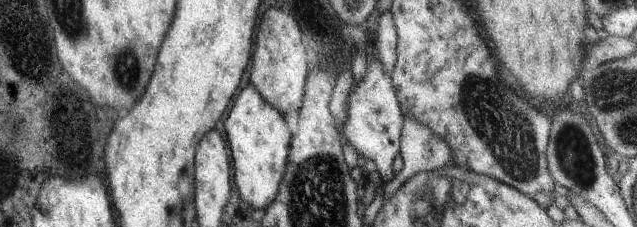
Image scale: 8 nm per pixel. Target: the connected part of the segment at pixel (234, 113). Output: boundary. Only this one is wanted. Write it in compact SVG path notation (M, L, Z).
M248 83L235 97L223 121L225 137L233 160L233 183L237 188L239 199L248 205L247 210L263 211L277 193L290 144L289 128L283 117L278 109L269 105Z

